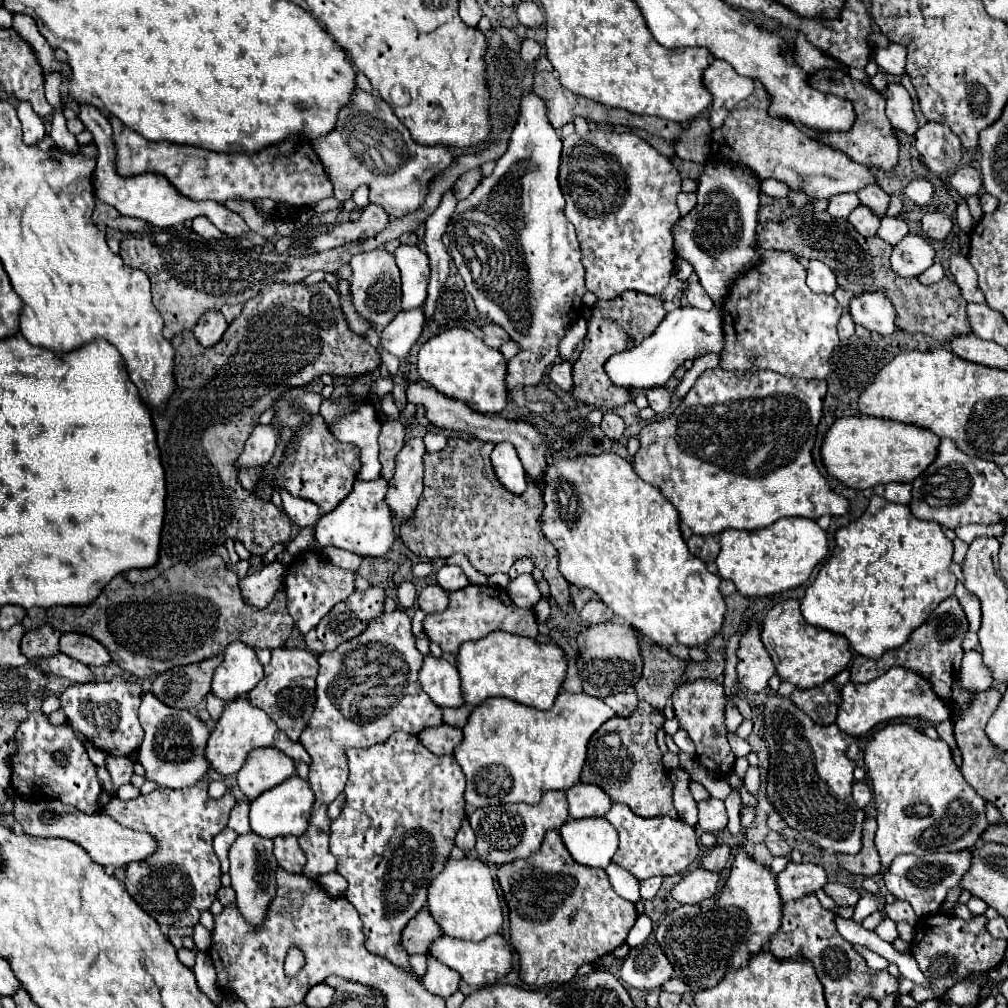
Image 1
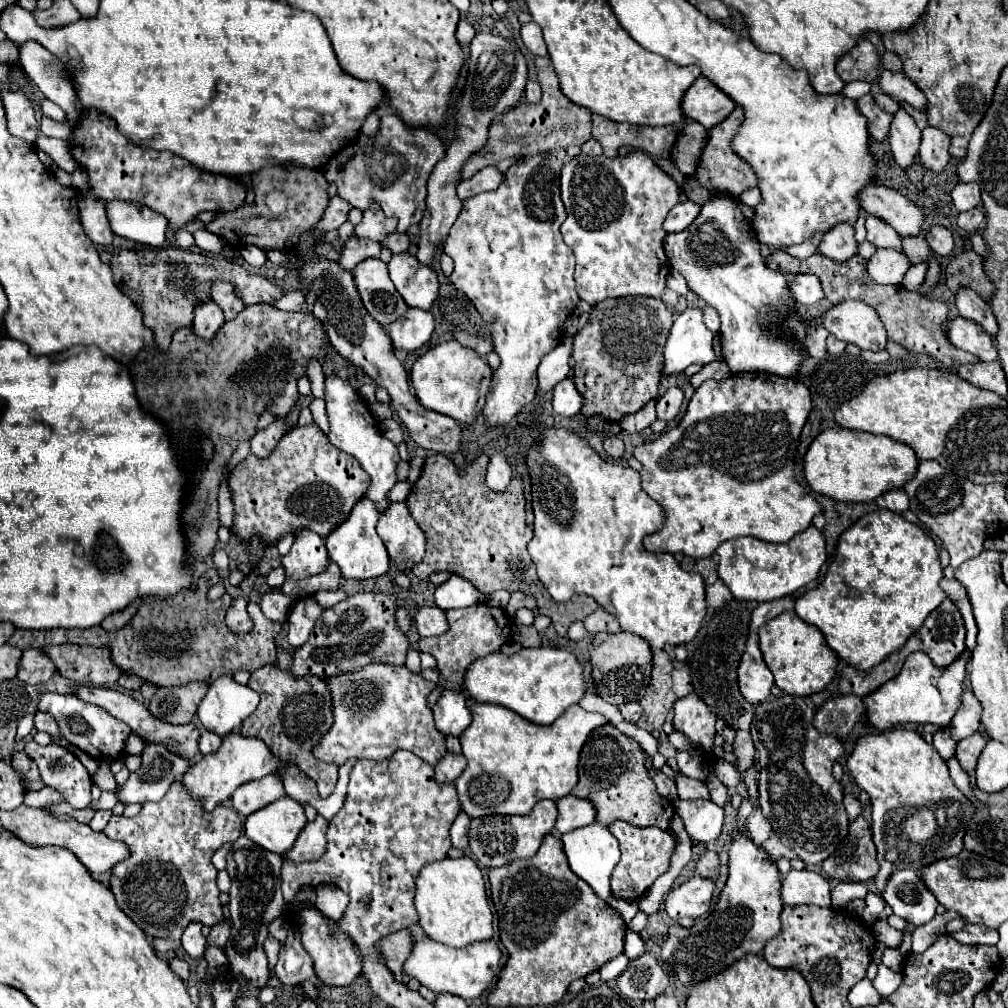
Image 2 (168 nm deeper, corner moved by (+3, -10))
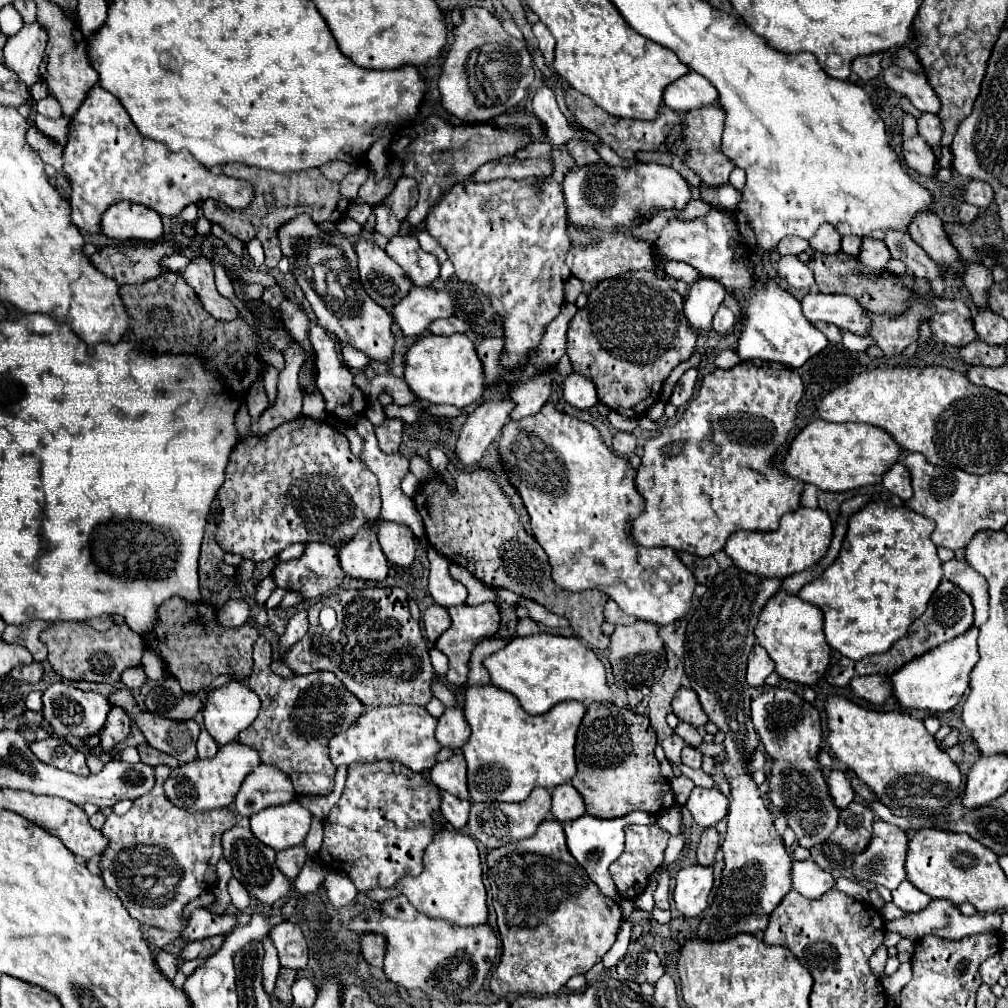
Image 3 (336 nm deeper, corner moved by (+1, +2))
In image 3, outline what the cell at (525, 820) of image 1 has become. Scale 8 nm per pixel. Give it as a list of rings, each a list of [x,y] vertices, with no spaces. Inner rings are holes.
[[[534,788],[534,792],[524,802],[518,802],[518,804],[506,804],[506,802],[472,804],[466,828],[488,850],[494,850],[498,846],[504,846],[504,844],[512,842],[512,840],[530,838],[536,832],[538,824],[548,818],[550,806],[552,806],[552,796],[546,788]]]

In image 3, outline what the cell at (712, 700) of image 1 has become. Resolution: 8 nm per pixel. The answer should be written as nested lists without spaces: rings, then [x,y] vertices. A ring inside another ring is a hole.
[[[680,688],[672,700],[674,714],[682,720],[692,724],[694,728],[700,728],[708,722],[708,716],[702,712],[702,706],[698,704],[698,696],[694,696],[694,690]]]

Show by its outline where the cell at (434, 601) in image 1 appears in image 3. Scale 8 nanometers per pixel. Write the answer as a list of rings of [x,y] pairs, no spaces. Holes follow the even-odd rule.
[[[432,604],[426,612],[424,612],[424,630],[428,636],[428,642],[436,642],[438,636],[442,632],[446,632],[450,628],[450,616],[446,608],[440,608],[438,604]]]

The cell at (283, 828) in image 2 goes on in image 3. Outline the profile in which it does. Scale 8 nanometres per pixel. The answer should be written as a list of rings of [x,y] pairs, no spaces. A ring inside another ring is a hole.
[[[294,800],[290,804],[266,808],[250,816],[250,826],[252,834],[260,842],[280,852],[290,846],[298,846],[306,840],[310,820],[312,820],[310,810],[302,808],[300,802]]]

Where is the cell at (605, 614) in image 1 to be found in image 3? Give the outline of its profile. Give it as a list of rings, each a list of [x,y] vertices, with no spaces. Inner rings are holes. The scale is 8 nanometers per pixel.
[[[608,600],[608,602],[606,602],[604,616],[606,616],[606,620],[612,622],[612,624],[634,624],[634,622],[636,622],[636,618],[634,618],[634,616],[628,616],[614,600]]]

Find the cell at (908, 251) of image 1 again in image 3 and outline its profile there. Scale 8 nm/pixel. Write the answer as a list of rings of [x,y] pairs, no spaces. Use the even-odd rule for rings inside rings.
[[[862,238],[862,248],[860,248],[860,254],[858,254],[858,260],[862,264],[866,264],[868,268],[882,270],[882,268],[886,268],[886,264],[890,260],[890,252],[888,252],[888,248],[882,240]]]

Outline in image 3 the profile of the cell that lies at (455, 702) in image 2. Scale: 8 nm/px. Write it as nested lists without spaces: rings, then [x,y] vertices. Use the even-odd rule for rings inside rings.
[[[462,706],[456,708],[446,708],[446,712],[438,718],[438,728],[436,728],[436,740],[442,748],[450,750],[460,750],[464,742],[470,738],[470,728],[464,718]]]

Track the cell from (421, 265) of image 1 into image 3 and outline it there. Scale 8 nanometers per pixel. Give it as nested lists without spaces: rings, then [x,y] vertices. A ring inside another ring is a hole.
[[[394,236],[386,246],[386,254],[404,268],[406,276],[416,286],[430,286],[440,276],[436,256],[424,252],[414,236]]]

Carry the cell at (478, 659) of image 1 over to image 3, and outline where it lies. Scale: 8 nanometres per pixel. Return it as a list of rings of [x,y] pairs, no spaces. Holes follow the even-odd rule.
[[[534,634],[526,638],[514,638],[502,650],[484,660],[490,672],[492,684],[514,694],[528,714],[546,714],[554,704],[564,700],[590,702],[616,702],[616,694],[606,684],[606,670],[598,656],[576,638]]]

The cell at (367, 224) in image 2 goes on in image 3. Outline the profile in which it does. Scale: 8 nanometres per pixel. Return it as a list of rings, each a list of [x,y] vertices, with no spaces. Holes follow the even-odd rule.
[[[404,176],[404,178],[398,180],[392,196],[388,198],[392,212],[396,214],[396,218],[398,218],[400,222],[406,220],[410,208],[416,204],[416,200],[418,200],[418,184],[416,184],[414,178],[408,178],[408,176]]]

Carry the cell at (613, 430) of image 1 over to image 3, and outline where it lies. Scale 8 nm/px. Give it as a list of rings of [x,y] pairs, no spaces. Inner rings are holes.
[[[616,432],[614,434],[614,440],[612,440],[612,448],[618,452],[618,454],[634,454],[636,452],[636,438],[628,432]]]

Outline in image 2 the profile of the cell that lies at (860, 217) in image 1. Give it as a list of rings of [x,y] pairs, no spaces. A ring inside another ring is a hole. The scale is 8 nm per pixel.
[[[836,224],[836,228],[832,228],[824,234],[824,238],[818,246],[818,252],[836,262],[848,260],[858,250],[858,242],[856,242],[854,234],[856,234],[856,230],[852,224]]]

